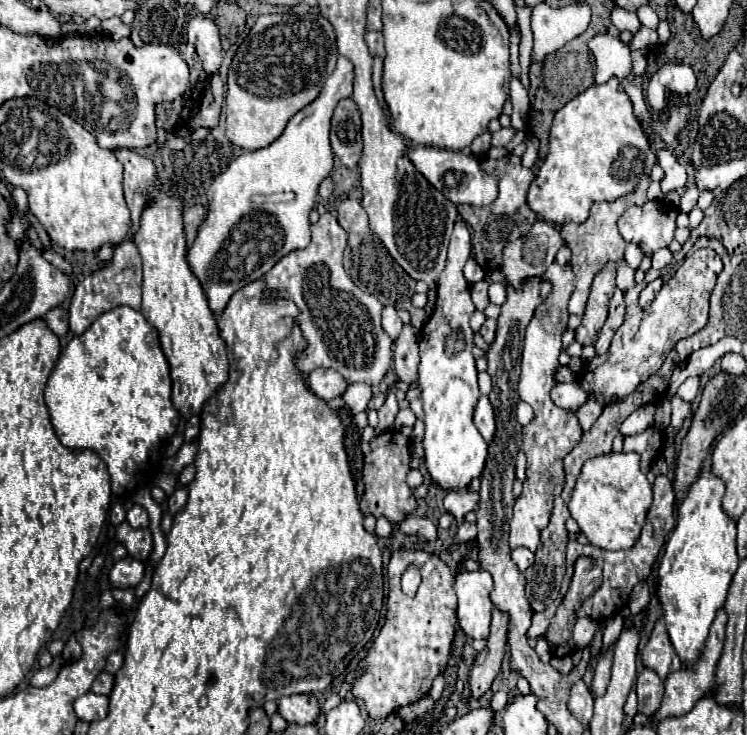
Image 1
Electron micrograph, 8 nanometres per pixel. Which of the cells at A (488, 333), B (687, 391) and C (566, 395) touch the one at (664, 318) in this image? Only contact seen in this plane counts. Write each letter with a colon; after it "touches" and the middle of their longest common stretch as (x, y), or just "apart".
A: apart
B: apart
C: touches (583, 388)

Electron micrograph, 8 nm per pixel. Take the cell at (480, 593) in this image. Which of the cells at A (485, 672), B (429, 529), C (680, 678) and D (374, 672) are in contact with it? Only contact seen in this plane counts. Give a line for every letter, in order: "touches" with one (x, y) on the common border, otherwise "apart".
A: touches (489, 624)
B: apart
C: apart
D: touches (456, 598)

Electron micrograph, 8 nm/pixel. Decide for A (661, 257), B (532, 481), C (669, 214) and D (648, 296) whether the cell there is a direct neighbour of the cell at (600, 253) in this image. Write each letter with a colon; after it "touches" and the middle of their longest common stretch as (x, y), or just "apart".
A: apart
B: touches (574, 286)
C: touches (620, 216)
D: apart

